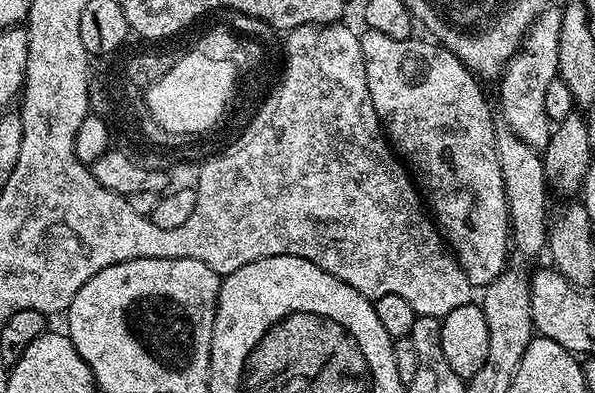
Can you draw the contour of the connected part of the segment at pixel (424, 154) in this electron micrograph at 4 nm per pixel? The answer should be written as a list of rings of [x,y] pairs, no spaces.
[[[364,28],[359,33],[361,55],[365,59],[365,79],[369,79],[369,99],[373,99],[373,107],[377,111],[379,122],[383,125],[387,140],[397,150],[398,156],[409,166],[410,172],[413,174],[438,228],[441,230],[451,252],[459,261],[459,265],[465,271],[469,283],[472,287],[485,287],[489,283],[493,283],[493,279],[497,279],[497,275],[501,275],[507,268],[509,264],[507,253],[509,257],[509,242],[511,239],[511,220],[509,219],[507,200],[505,199],[505,183],[501,179],[501,167],[497,163],[497,151],[495,150],[497,121],[496,118],[491,118],[491,109],[487,106],[487,99],[483,95],[482,87],[479,86],[482,84],[477,80],[475,74],[465,67],[465,63],[461,63],[461,59],[457,59],[457,55],[453,55],[443,45],[436,43],[434,40],[415,40],[389,39],[389,35],[381,35],[381,31],[373,31],[368,28]]]

